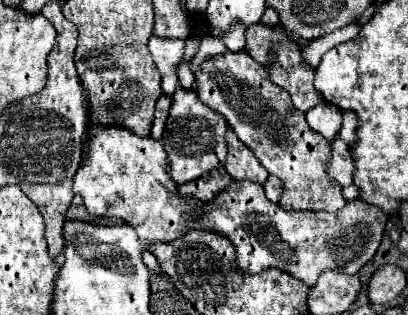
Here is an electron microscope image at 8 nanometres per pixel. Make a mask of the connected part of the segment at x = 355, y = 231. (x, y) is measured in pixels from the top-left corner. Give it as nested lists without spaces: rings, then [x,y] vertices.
[[[88,122],[88,152],[84,156],[84,162],[82,166],[78,168],[76,176],[74,176],[74,194],[82,196],[82,202],[86,206],[86,212],[90,216],[96,216],[96,218],[116,218],[116,220],[124,220],[126,224],[130,224],[136,232],[138,232],[138,238],[146,244],[146,242],[172,242],[176,238],[180,238],[182,234],[186,234],[188,230],[196,228],[196,230],[210,230],[210,232],[218,232],[218,234],[224,234],[228,236],[234,246],[236,246],[236,254],[238,254],[238,266],[248,272],[248,274],[258,274],[258,272],[264,272],[264,270],[270,270],[270,268],[278,268],[282,272],[288,272],[290,276],[294,276],[296,280],[308,284],[308,286],[314,286],[318,282],[318,276],[324,272],[324,270],[336,270],[336,272],[346,272],[346,274],[356,274],[378,250],[380,242],[382,242],[382,236],[384,236],[384,230],[386,230],[386,222],[388,222],[388,216],[378,208],[378,206],[372,206],[372,204],[366,204],[366,202],[360,202],[358,198],[356,200],[350,200],[342,210],[338,212],[324,212],[324,210],[286,210],[282,208],[278,202],[270,202],[264,194],[264,188],[262,184],[254,184],[254,182],[232,182],[226,190],[222,190],[214,200],[210,200],[210,204],[198,204],[198,200],[190,200],[190,196],[178,196],[178,184],[174,184],[174,180],[170,180],[170,174],[166,172],[166,168],[170,164],[166,164],[166,150],[162,148],[162,142],[160,140],[154,140],[152,136],[136,136],[134,132],[126,130],[126,128],[118,128],[118,126],[104,126],[104,124],[94,124],[94,122]]]

